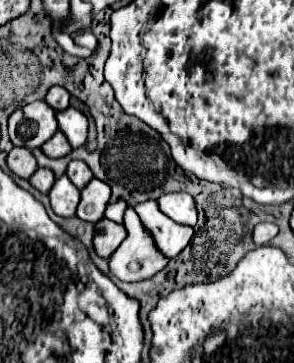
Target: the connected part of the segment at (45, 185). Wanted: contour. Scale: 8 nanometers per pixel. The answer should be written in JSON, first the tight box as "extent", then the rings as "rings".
{"extent":[29,168,55,194],"rings":[[[37,168],[37,172],[29,178],[29,182],[31,182],[31,186],[33,186],[35,190],[39,190],[41,194],[49,194],[49,190],[53,188],[55,176],[53,176],[53,172],[47,170],[47,168]]]}

